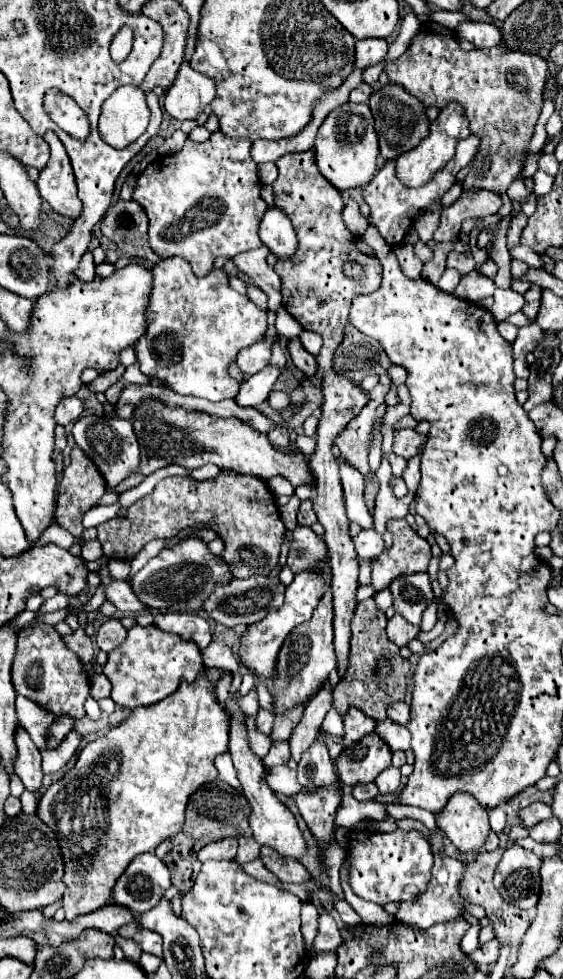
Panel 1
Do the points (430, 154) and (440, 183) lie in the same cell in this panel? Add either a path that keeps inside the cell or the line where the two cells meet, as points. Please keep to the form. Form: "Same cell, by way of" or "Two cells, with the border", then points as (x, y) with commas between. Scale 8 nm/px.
Two cells, with the border (413, 187), (418, 188), (425, 185), (425, 182), (428, 182), (434, 173), (443, 169), (444, 165), (452, 160), (456, 145)

